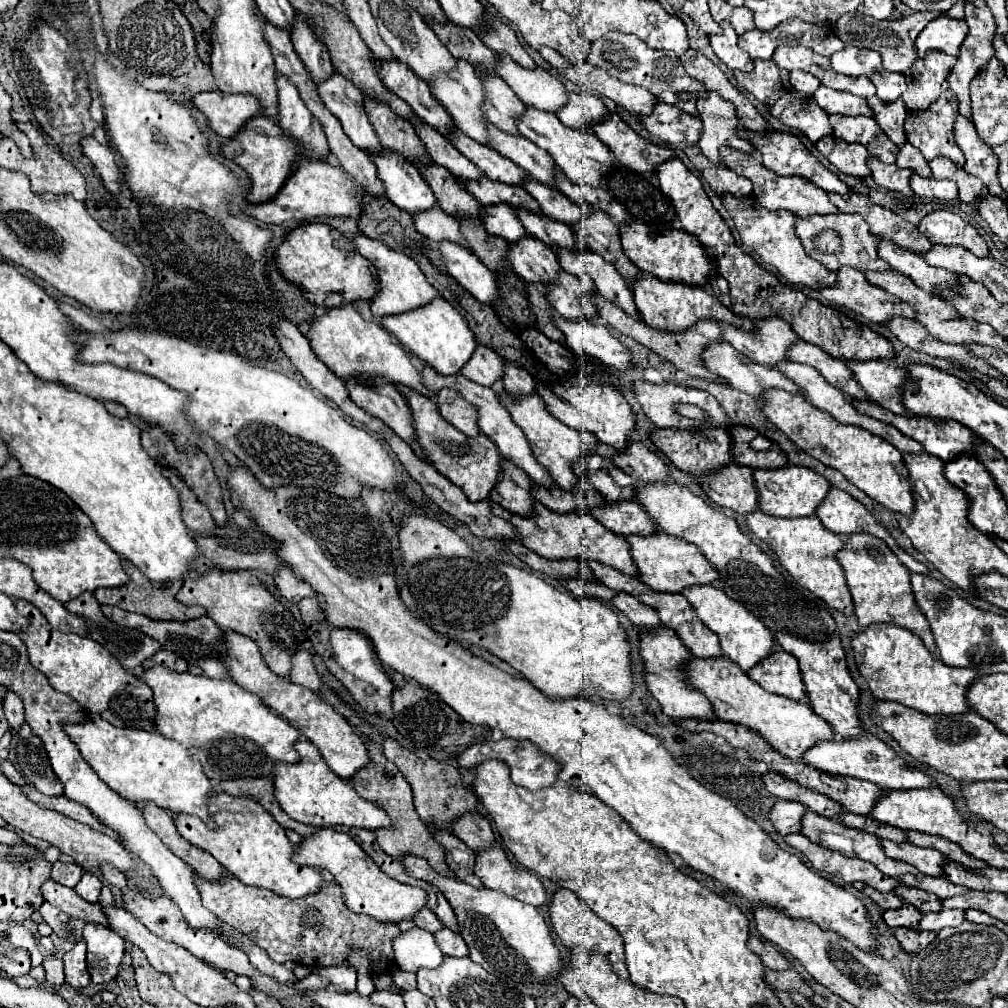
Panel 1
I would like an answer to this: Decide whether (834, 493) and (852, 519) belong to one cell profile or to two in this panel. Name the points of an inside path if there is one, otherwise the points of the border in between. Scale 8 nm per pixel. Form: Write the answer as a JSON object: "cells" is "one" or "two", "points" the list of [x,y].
{"cells":"one","points":[[849,519]]}

